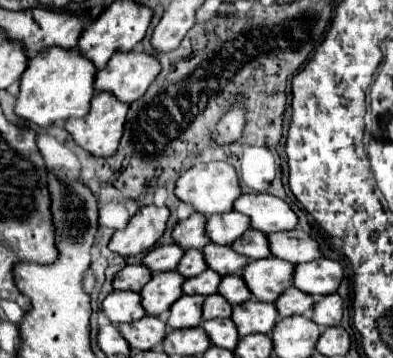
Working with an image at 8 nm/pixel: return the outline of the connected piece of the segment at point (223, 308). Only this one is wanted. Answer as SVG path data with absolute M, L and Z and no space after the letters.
M214 293L210 297L204 299L204 305L202 305L202 319L218 319L218 317L230 317L232 313L232 305L222 299L222 295Z

